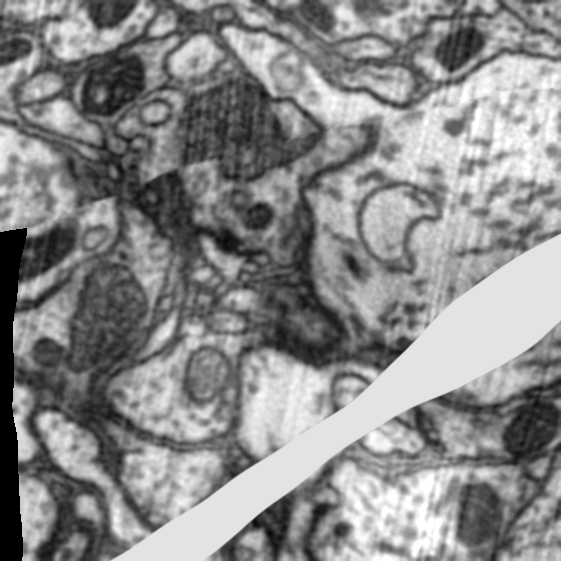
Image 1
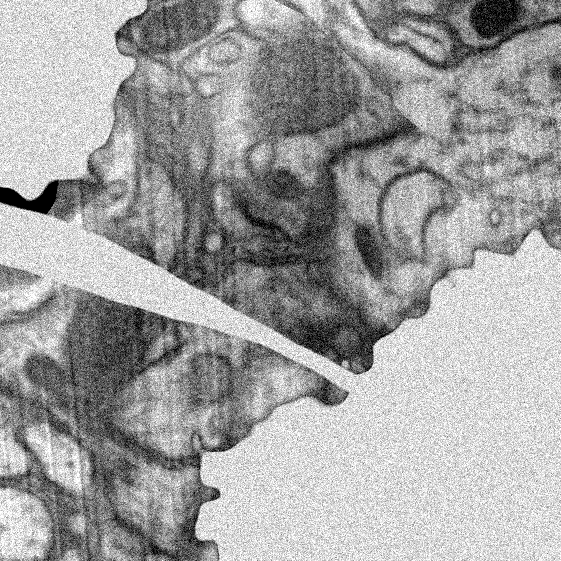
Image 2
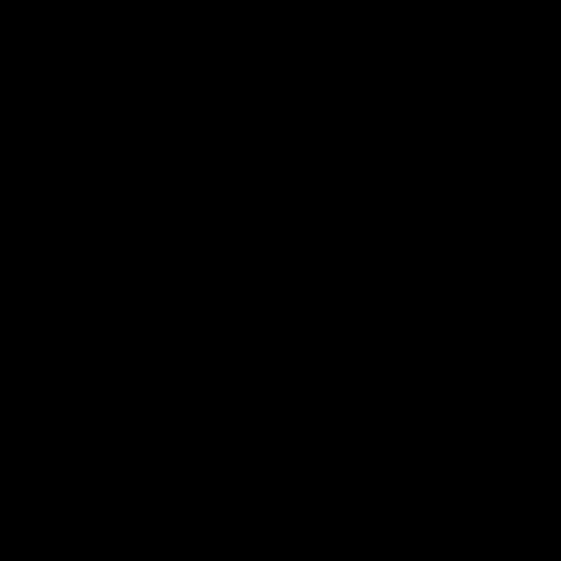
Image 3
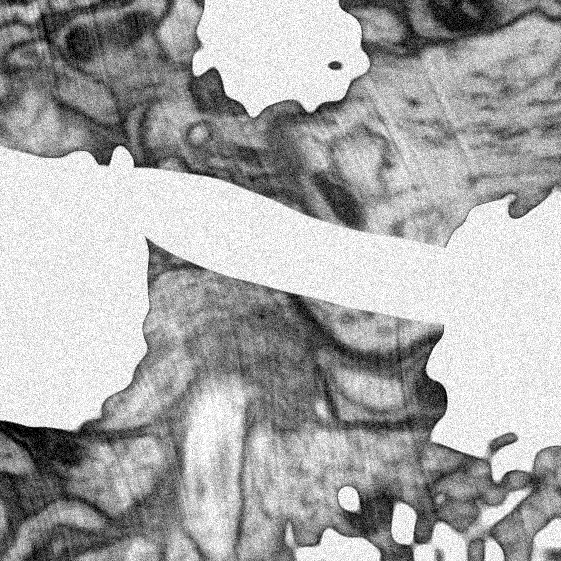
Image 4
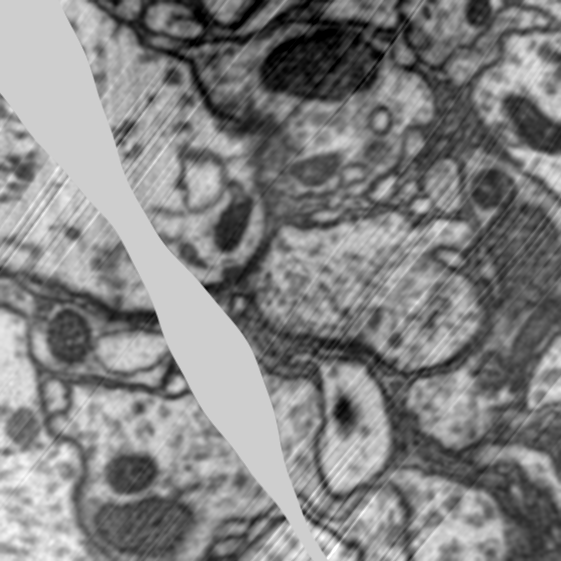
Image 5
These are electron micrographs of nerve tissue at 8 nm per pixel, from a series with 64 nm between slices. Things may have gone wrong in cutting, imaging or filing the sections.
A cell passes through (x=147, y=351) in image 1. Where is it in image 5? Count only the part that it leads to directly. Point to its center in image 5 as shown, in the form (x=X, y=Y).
(x=453, y=259)

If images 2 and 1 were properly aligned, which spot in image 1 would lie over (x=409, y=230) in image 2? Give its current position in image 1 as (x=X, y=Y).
(x=391, y=240)

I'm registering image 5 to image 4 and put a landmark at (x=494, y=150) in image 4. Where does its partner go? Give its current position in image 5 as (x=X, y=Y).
(x=37, y=190)

